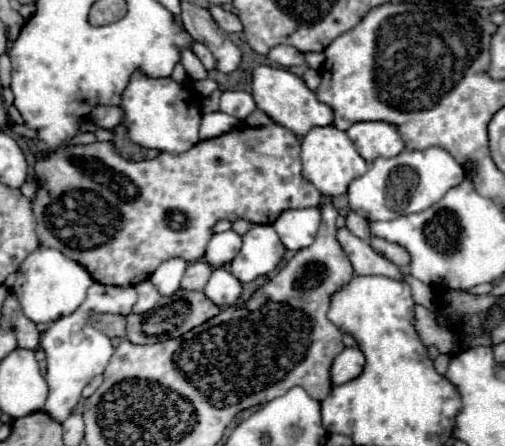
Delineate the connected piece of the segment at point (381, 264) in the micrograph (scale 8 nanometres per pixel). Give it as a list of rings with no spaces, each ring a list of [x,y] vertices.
[[[346,227],[338,229],[338,241],[342,245],[342,249],[346,251],[346,255],[350,257],[350,263],[354,267],[356,275],[384,275],[390,279],[398,279],[404,281],[406,275],[404,271],[390,263],[386,257],[378,255],[368,241],[362,241],[360,237],[352,235]]]

